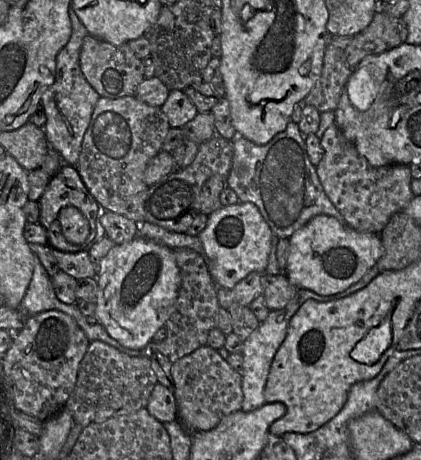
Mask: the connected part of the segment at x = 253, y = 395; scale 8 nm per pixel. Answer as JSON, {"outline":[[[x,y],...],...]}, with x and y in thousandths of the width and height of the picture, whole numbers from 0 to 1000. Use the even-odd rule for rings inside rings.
{"outline":[[[888,576],[850,613],[834,620],[822,630],[793,641],[765,643],[746,637],[739,630],[717,626],[708,630],[710,635],[705,635],[705,639],[696,643],[696,648],[675,670],[665,674],[641,676],[632,696],[618,702],[610,715],[577,743],[575,774],[580,780],[580,804],[575,813],[575,896],[594,896],[608,891],[632,876],[627,863],[627,843],[637,824],[648,778],[679,733],[689,693],[705,678],[713,665],[734,650],[743,650],[758,657],[777,657],[827,643],[872,622],[879,611],[891,604],[900,593],[903,589],[893,580],[893,576]]]}

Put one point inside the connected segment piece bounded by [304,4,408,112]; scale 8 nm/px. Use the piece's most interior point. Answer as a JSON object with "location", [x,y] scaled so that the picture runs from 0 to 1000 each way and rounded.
{"location":[815,117]}

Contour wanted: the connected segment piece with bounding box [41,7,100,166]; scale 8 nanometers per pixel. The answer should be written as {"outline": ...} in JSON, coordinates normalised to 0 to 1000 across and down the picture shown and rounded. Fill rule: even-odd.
{"outline":[[[166,15],[164,35],[171,54],[169,80],[135,117],[131,176],[102,200],[97,228],[112,254],[102,283],[116,317],[143,335],[157,357],[178,361],[192,328],[197,298],[238,209],[207,178],[190,148],[188,124],[197,85],[211,72],[171,15]]]}

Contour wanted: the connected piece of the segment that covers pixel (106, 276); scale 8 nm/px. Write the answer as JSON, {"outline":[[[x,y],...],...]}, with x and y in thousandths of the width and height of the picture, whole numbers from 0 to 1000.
{"outline":[[[323,513],[316,522],[271,533],[238,565],[238,587],[228,600],[233,635],[226,652],[230,702],[280,746],[316,761],[342,759],[371,720],[390,704],[409,678],[428,622],[428,589],[413,548],[401,537]]]}

